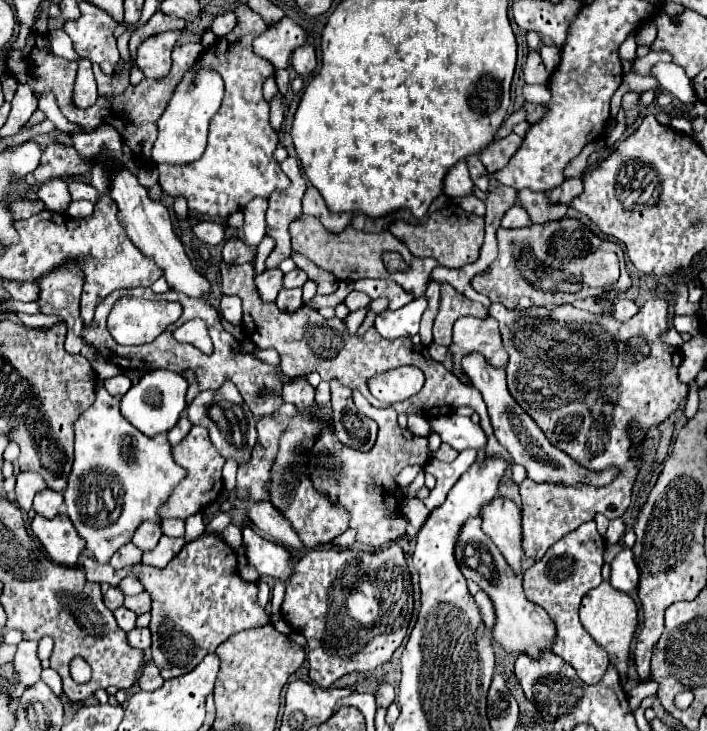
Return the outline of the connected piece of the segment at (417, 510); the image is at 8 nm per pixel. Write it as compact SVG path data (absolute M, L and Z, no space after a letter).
M406 500L402 506L402 512L410 518L410 522L416 530L422 528L422 524L426 522L426 518L430 514L430 510L426 508L426 504L422 500Z

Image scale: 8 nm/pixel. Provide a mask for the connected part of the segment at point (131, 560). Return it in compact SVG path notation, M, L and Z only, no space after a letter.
M126 544L122 546L112 558L110 558L110 566L120 570L120 568L128 568L132 564L140 564L142 562L142 550L136 548L134 544Z

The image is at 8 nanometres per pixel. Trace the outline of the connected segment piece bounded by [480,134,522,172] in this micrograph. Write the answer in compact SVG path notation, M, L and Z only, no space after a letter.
M510 134L506 138L490 144L480 154L480 160L484 162L484 166L488 168L488 172L496 172L496 170L500 170L500 168L504 168L508 164L508 160L520 148L520 144L522 144L522 138L518 134Z

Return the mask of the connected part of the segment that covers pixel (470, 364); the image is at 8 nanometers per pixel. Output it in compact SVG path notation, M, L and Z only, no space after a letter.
M466 356L462 360L462 366L464 366L464 372L470 376L472 384L484 396L484 402L488 406L488 414L490 414L490 420L492 420L494 434L496 434L498 442L510 452L514 464L522 464L528 470L530 480L566 484L566 486L580 488L580 486L586 486L586 484L608 486L616 476L620 476L618 468L606 468L602 472L582 468L582 464L578 464L572 456L568 456L560 448L552 446L546 440L546 434L542 430L538 430L538 424L534 424L534 420L530 420L530 416L510 396L510 392L506 388L506 370L504 368L490 366L482 356Z

